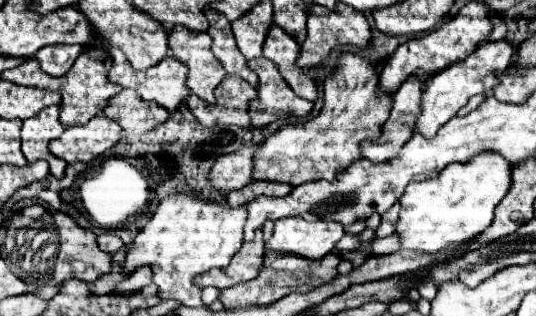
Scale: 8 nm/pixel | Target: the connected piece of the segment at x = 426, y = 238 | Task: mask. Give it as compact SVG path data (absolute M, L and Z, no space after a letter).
M483 151L467 163L447 165L435 179L411 183L399 199L401 213L397 233L401 235L403 247L421 253L437 253L453 243L483 233L491 225L495 207L511 189L511 171L513 167L503 155Z

